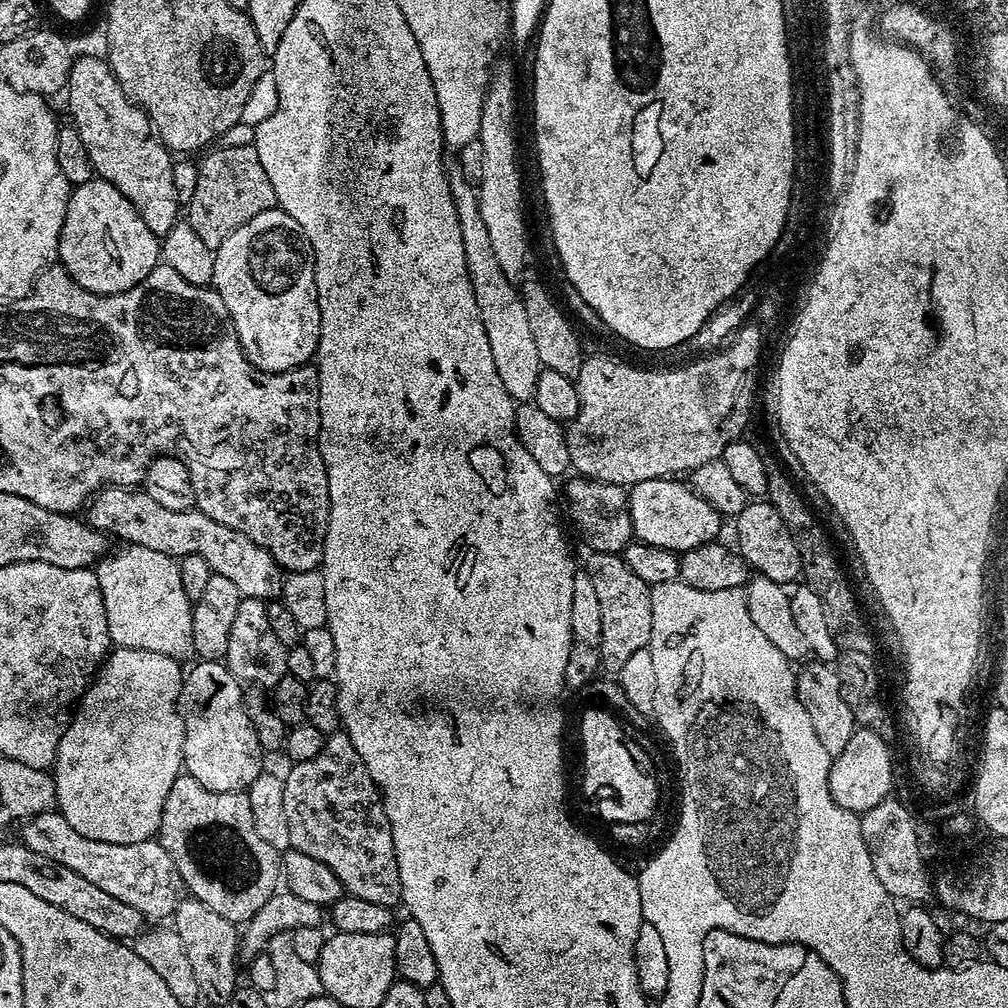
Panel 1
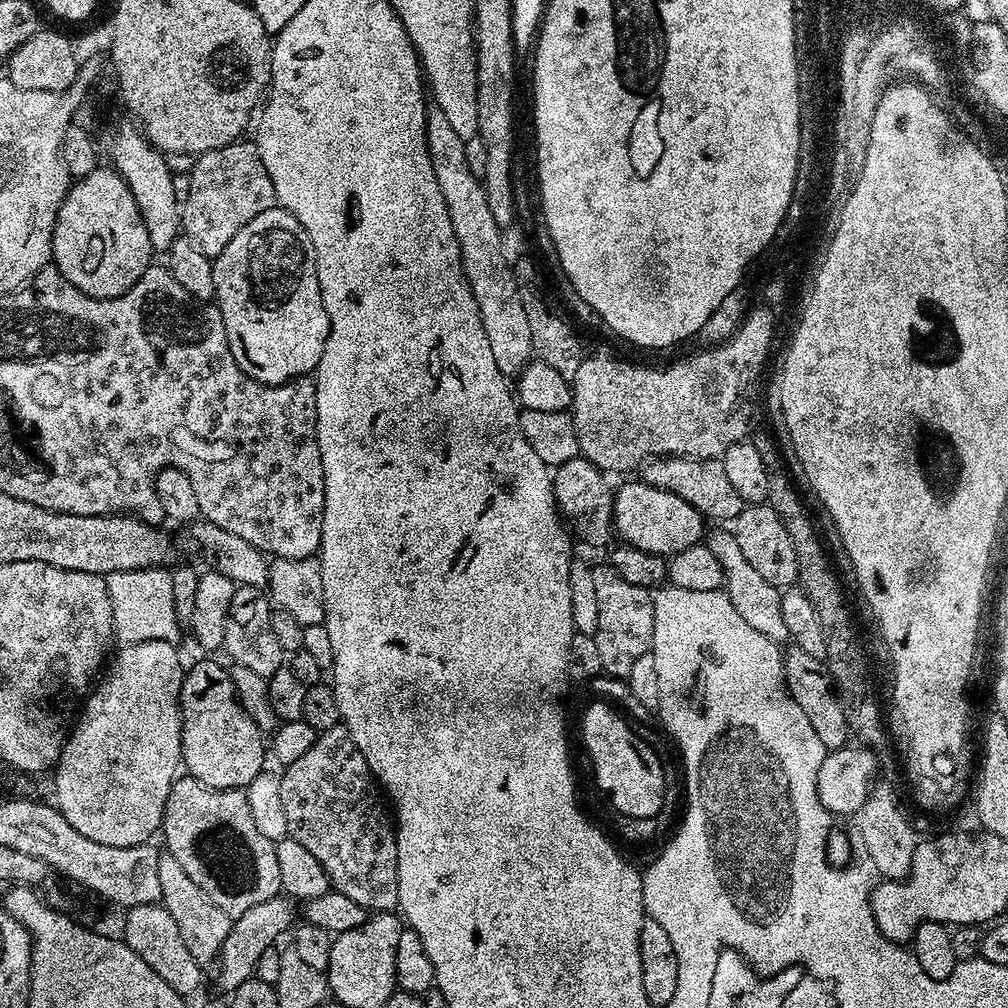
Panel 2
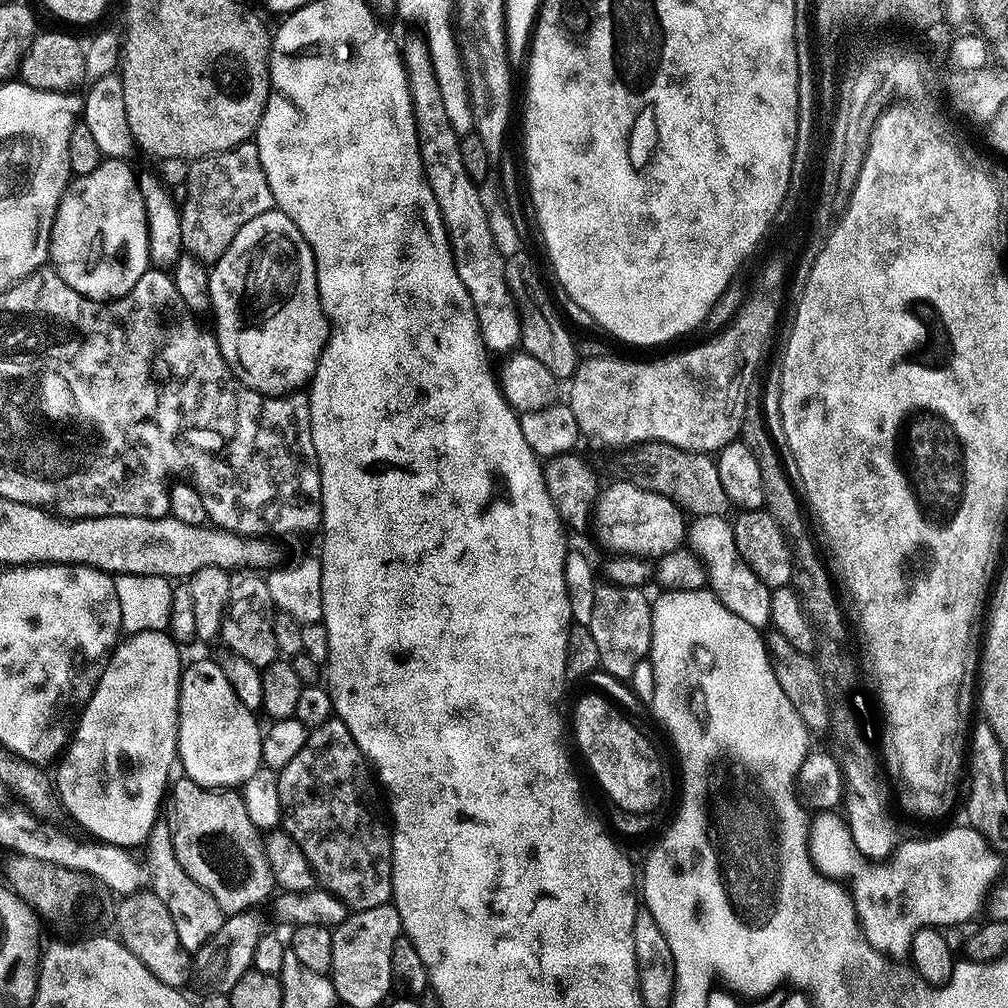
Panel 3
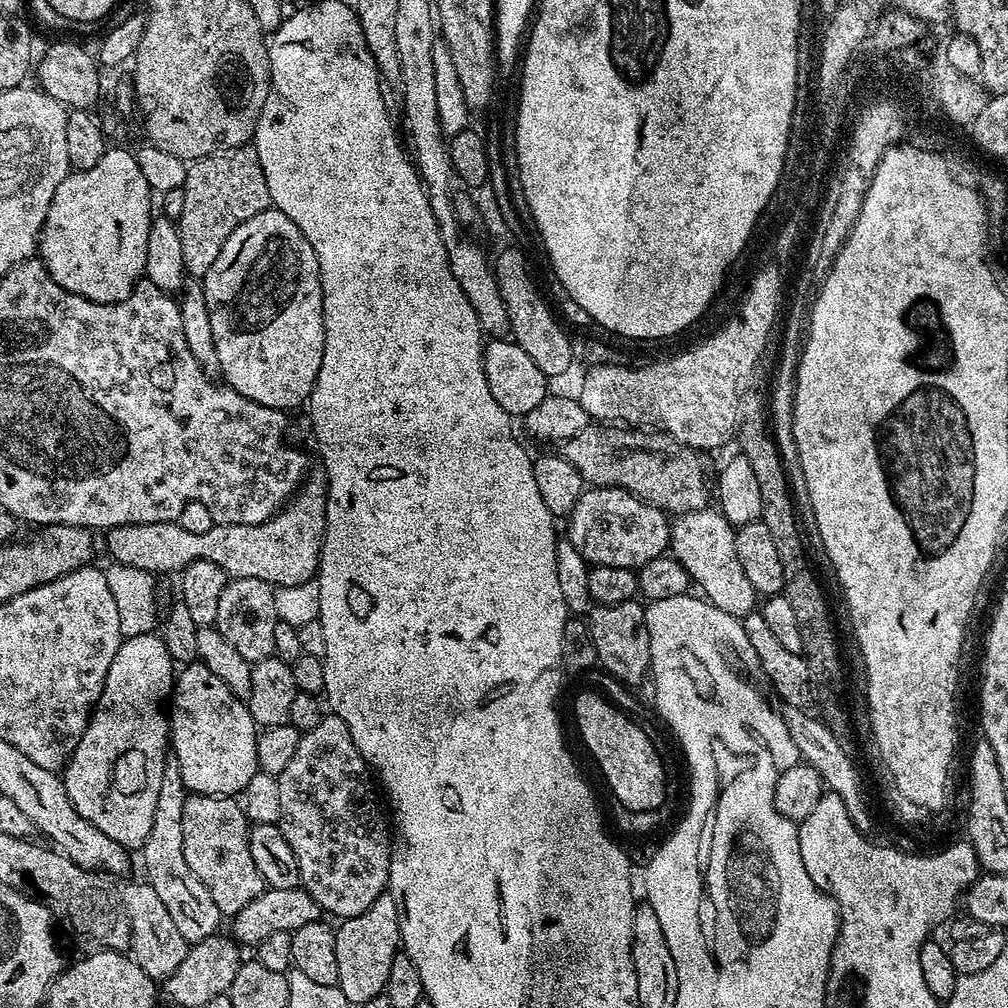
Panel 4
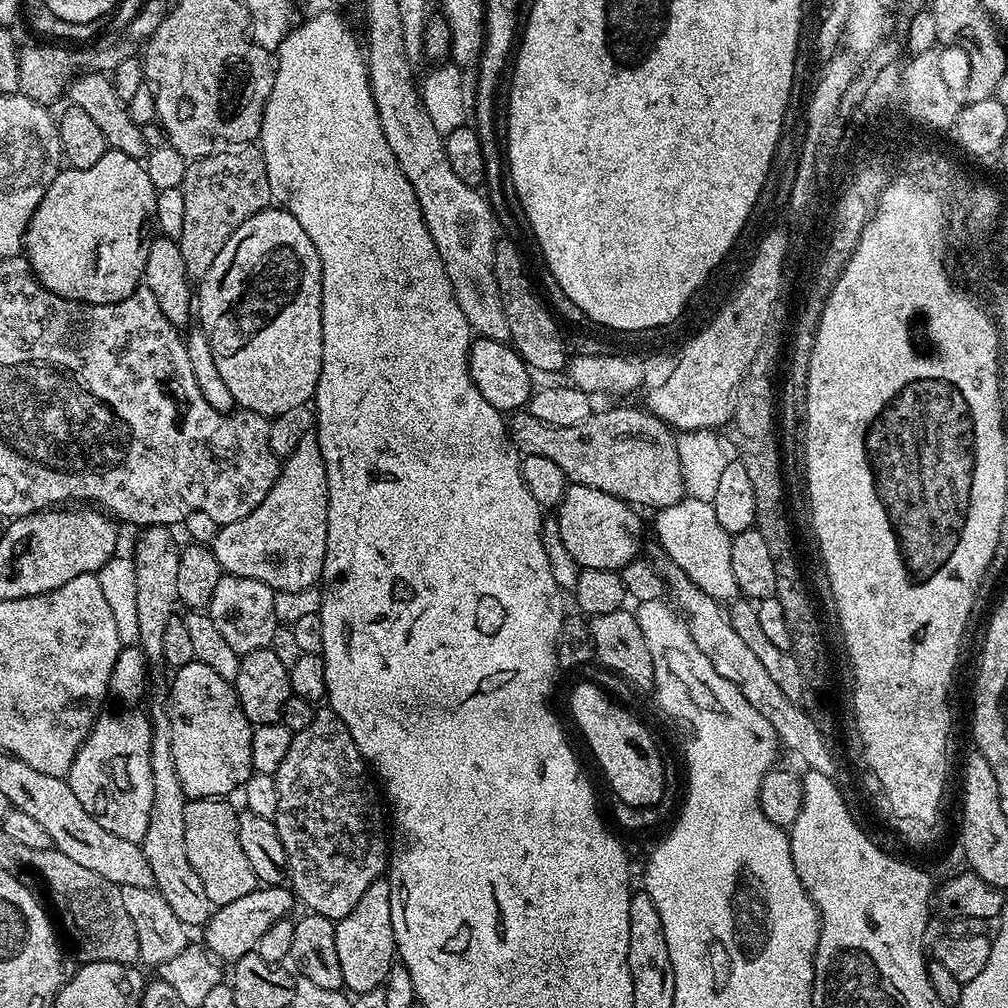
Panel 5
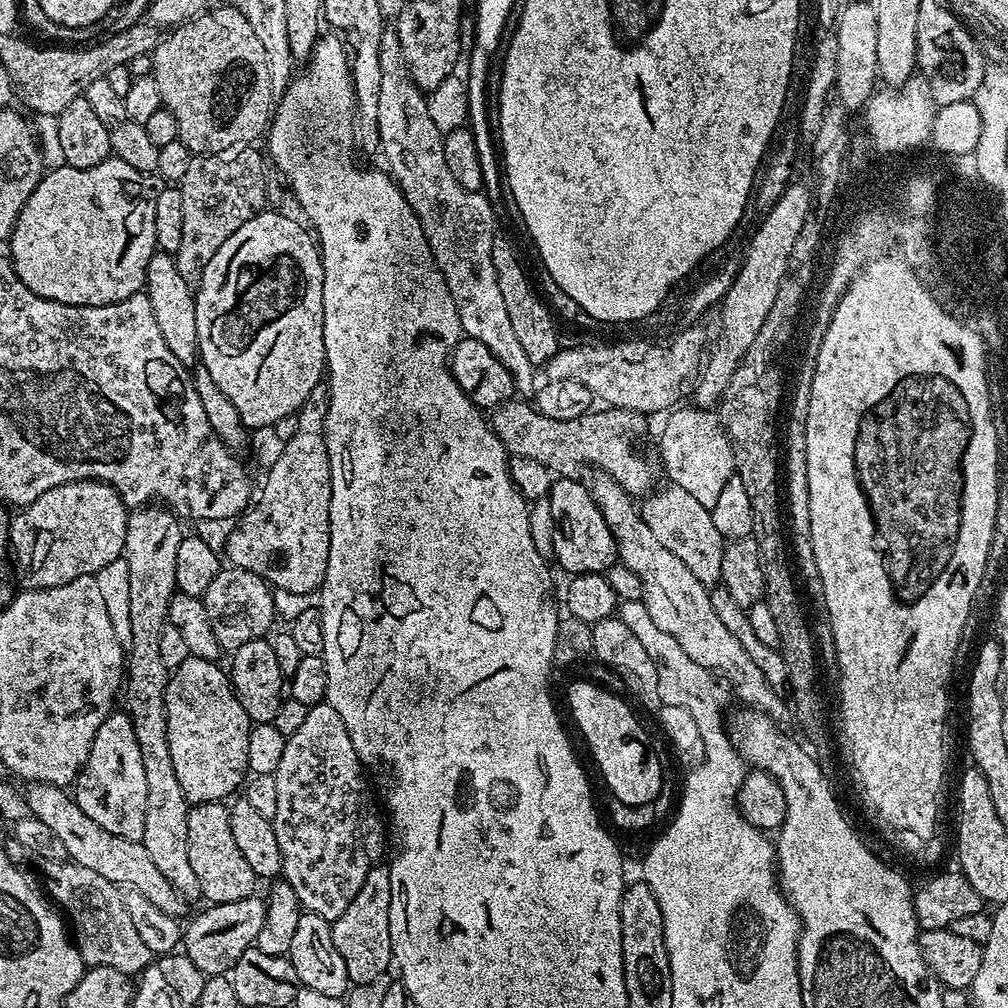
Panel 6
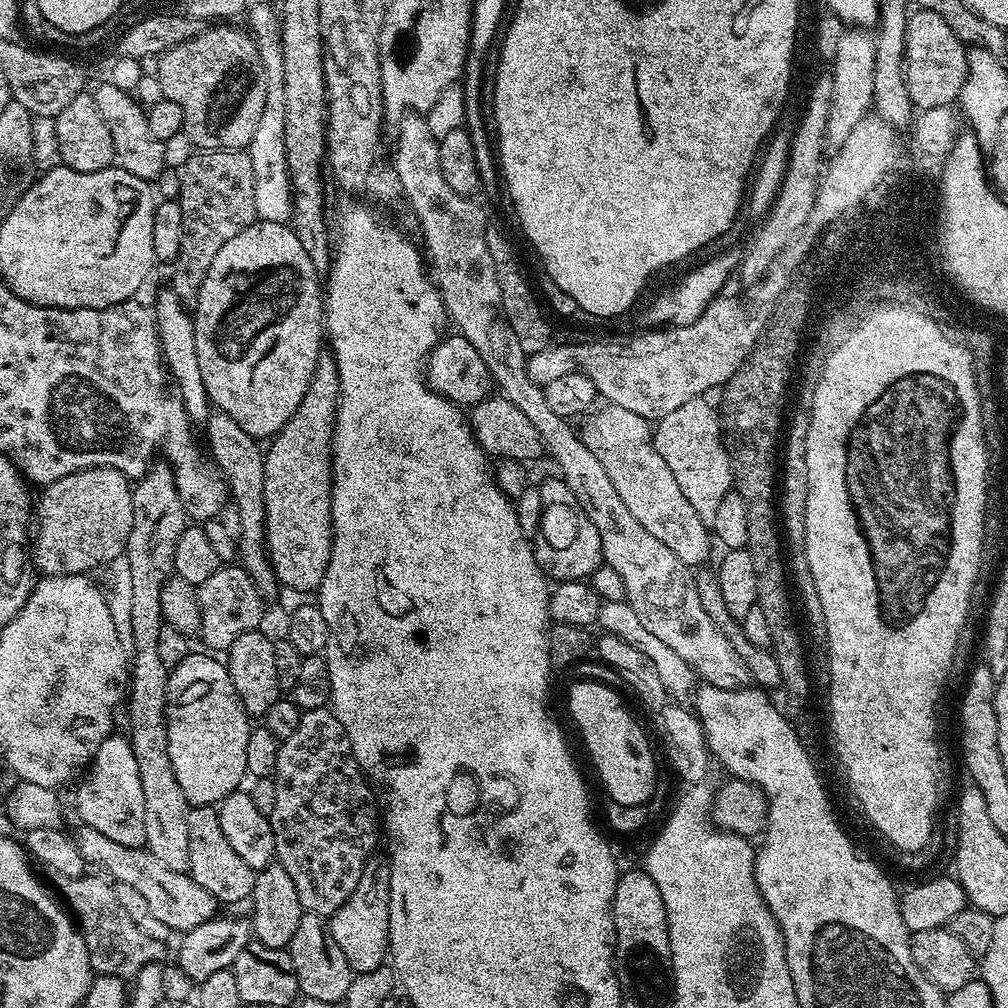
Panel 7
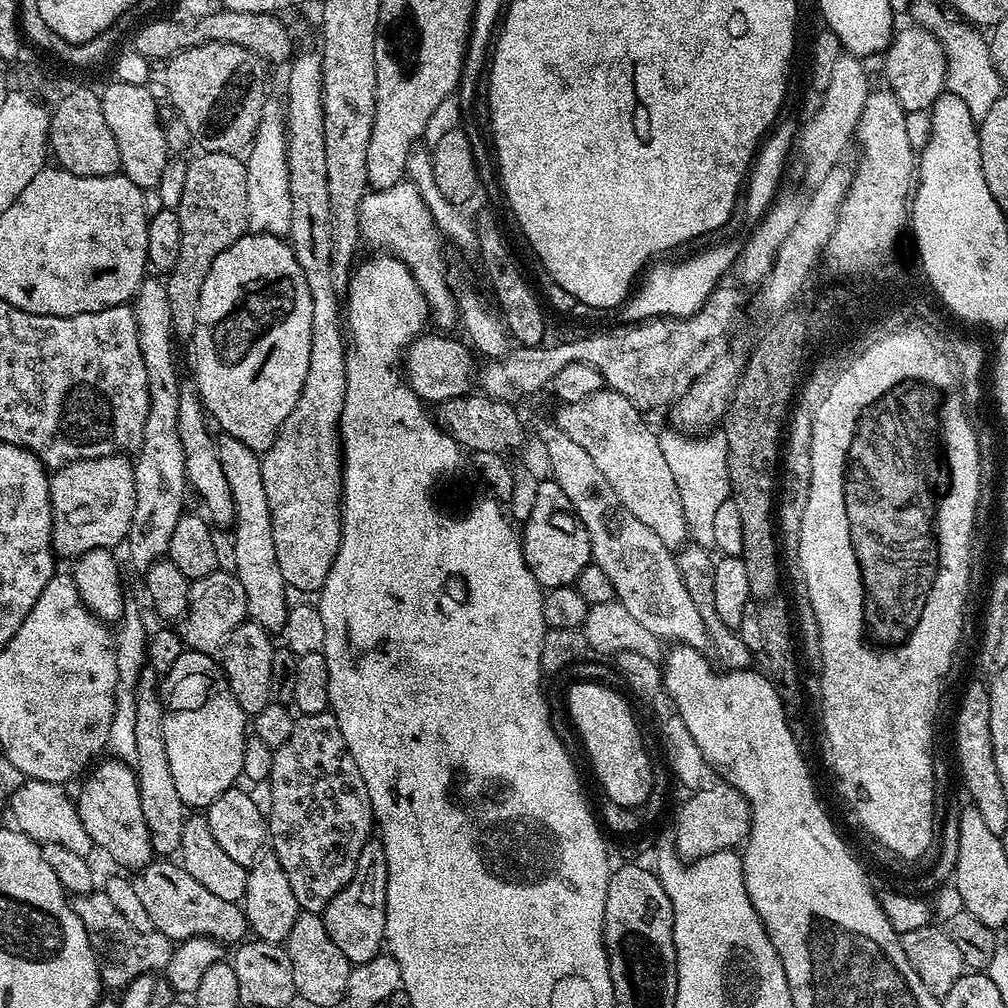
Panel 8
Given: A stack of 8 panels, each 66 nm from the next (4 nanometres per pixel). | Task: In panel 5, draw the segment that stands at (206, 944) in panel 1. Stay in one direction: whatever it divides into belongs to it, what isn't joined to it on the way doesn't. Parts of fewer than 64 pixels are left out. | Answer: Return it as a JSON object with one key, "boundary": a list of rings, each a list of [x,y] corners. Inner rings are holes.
{"boundary":[[[163,703],[156,704],[150,711],[152,722],[152,741],[150,742],[150,778],[154,780],[154,802],[150,806],[150,826],[146,826],[146,834],[142,847],[146,854],[146,862],[150,862],[150,870],[154,874],[154,887],[157,892],[170,902],[170,910],[178,914],[183,924],[203,926],[211,918],[214,905],[206,898],[206,890],[202,887],[202,878],[194,874],[194,866],[190,866],[190,858],[186,858],[186,806],[189,797],[184,795],[182,782],[178,782],[178,766],[174,766],[172,753],[172,731],[168,721],[168,710]]]}

